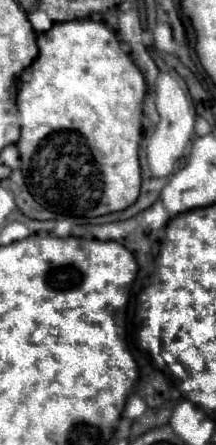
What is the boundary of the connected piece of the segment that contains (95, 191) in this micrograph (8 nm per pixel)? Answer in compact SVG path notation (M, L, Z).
M83 19L83 21L67 21L67 23L55 23L47 33L41 33L37 37L39 43L39 57L33 61L31 67L27 67L21 73L21 83L19 83L19 93L17 93L17 109L19 109L19 125L21 125L21 139L17 141L17 149L19 149L19 157L21 157L21 171L25 177L25 183L31 191L31 195L35 197L35 201L53 211L53 213L61 213L61 215L69 215L69 217L99 217L99 215L107 215L113 211L123 211L129 205L133 205L139 197L139 189L141 189L141 169L139 169L139 155L137 155L137 139L141 139L141 105L143 105L143 97L145 97L145 79L143 73L135 67L133 59L123 53L117 35L105 27L103 23L91 21L91 19Z

